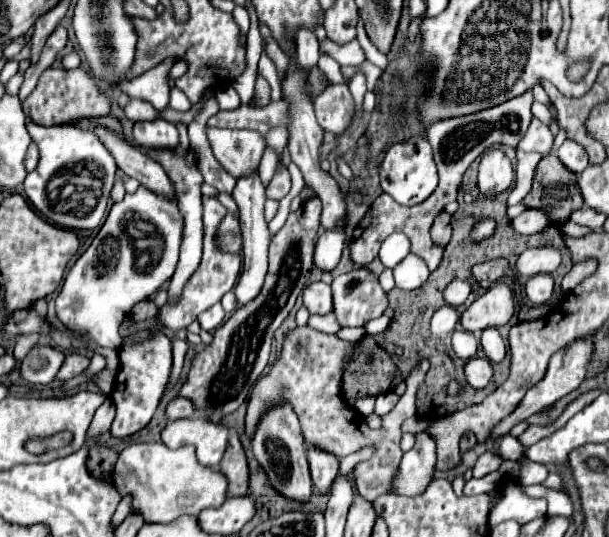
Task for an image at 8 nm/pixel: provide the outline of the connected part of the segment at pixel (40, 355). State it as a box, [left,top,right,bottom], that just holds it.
[20,345,64,385]

